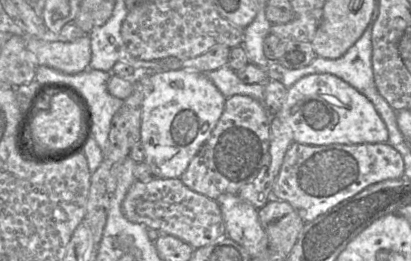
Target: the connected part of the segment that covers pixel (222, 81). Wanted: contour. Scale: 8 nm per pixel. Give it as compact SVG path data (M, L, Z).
M228 66L204 72L214 83L225 98L233 95L246 95L261 103L264 103L264 87L262 83L246 84L237 76L236 72Z

